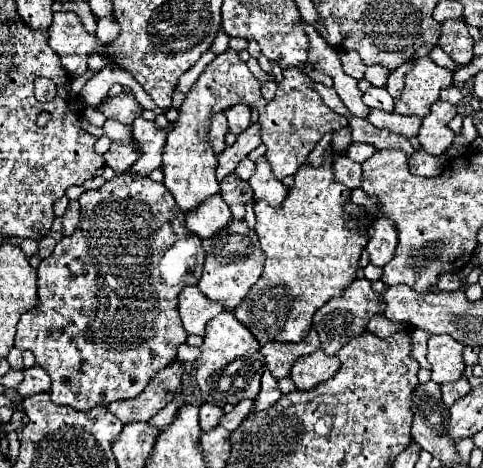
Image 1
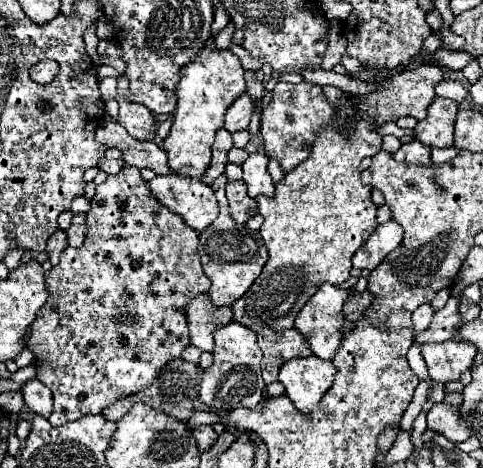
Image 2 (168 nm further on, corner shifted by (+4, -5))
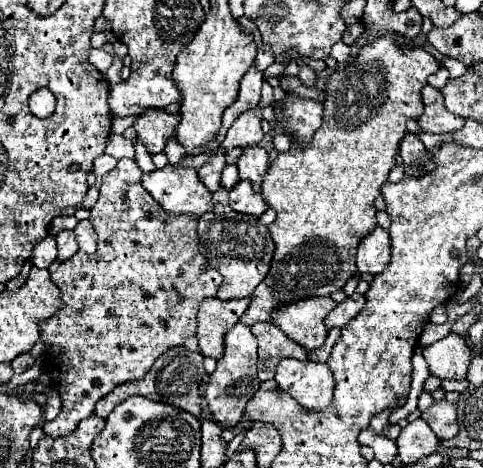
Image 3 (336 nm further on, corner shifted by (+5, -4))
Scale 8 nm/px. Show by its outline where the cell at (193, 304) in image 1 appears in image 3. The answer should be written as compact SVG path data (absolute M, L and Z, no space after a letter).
M252 294L246 298L234 298L234 300L218 300L218 298L206 298L200 304L198 314L198 348L208 358L222 358L224 356L224 334L234 328L234 324L240 320L244 310L252 302Z

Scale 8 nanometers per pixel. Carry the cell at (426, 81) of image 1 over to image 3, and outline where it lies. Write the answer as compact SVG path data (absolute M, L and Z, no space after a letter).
M382 36L364 44L356 58L346 66L340 66L326 80L322 126L314 132L312 142L300 146L296 140L290 140L290 148L278 154L264 176L262 198L278 212L278 218L268 226L276 242L276 254L268 278L254 290L256 298L242 314L240 322L252 326L270 320L272 310L280 304L308 296L330 296L356 272L356 248L360 240L378 226L374 200L380 196L380 188L396 164L396 152L406 134L406 122L422 116L424 106L420 90L426 84L426 78L438 68L440 64L436 58L424 48L402 48L392 36Z

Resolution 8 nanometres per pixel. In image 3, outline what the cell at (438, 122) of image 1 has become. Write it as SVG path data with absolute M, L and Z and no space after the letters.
M424 86L422 88L422 102L424 102L424 114L420 116L418 124L424 132L456 132L464 126L464 118L450 114L444 108L444 98L442 94L432 88L432 86Z

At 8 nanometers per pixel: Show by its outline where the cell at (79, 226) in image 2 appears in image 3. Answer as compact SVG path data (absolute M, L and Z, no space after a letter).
M80 220L78 226L74 228L74 234L78 238L80 250L84 250L86 254L92 254L96 250L96 232L94 232L90 220Z

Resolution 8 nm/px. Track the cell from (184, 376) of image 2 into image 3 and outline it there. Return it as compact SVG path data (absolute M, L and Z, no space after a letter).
M176 346L176 348L170 348L166 350L160 358L156 358L156 362L152 364L152 368L144 374L144 378L140 380L132 380L132 382L126 382L122 386L116 386L112 392L108 392L98 404L96 404L96 416L100 418L106 418L114 406L128 398L128 396L146 396L146 398L152 398L154 402L156 400L162 400L162 402L168 402L172 406L178 406L182 410L188 410L190 414L196 414L200 416L202 414L202 398L200 398L200 384L204 380L204 364L202 364L204 356L200 352L190 352L186 350L184 346Z

